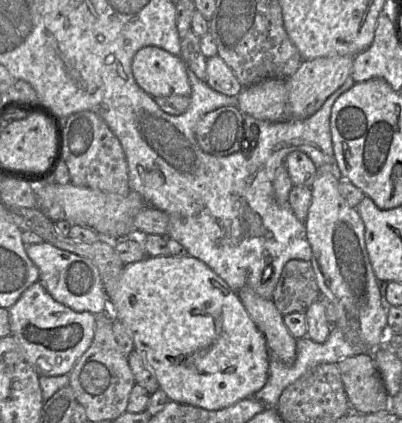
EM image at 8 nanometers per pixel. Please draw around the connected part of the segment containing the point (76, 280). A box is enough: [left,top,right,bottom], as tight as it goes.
[26,242,108,313]

